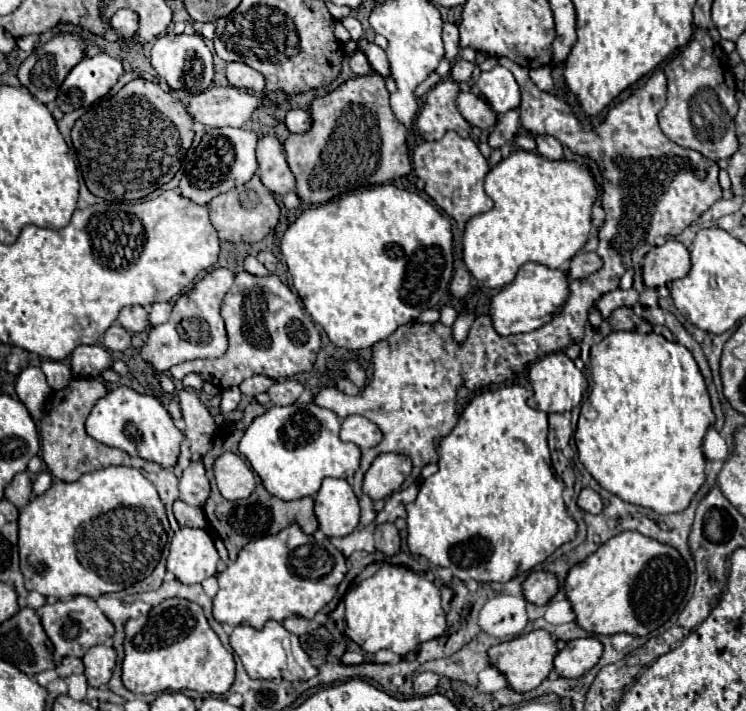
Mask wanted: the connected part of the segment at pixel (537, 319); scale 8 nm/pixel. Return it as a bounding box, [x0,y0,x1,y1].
[488,263,568,335]

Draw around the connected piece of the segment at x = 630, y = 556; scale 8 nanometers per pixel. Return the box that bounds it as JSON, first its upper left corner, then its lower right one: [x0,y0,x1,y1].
[564,531,688,637]

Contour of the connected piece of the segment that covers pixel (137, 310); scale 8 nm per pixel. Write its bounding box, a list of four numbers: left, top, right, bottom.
[118,307,148,333]

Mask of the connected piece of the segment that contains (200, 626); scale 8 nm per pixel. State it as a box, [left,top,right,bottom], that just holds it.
[122,599,234,695]

